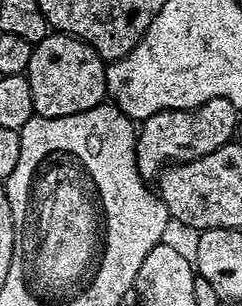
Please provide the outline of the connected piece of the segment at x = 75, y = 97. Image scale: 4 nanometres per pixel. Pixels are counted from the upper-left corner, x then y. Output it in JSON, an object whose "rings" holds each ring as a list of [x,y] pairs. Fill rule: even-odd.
{"rings":[[[51,31],[45,39],[38,41],[32,48],[25,75],[29,79],[29,87],[33,87],[33,107],[36,114],[43,117],[76,115],[77,112],[89,111],[90,108],[104,104],[107,97],[107,65],[103,58],[80,37],[71,37],[68,33]]]}

